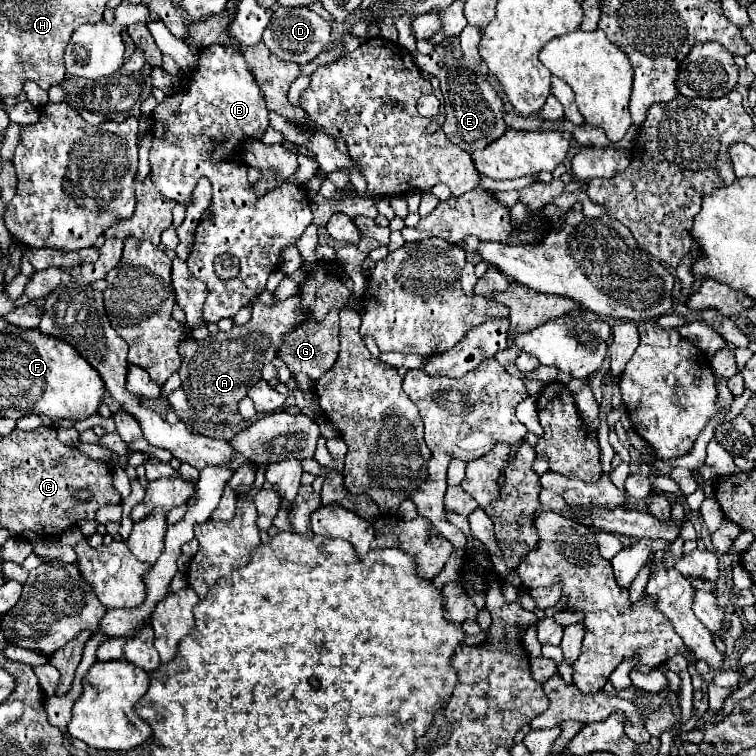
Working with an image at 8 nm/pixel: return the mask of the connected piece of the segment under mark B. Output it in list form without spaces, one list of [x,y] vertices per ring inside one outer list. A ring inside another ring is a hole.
[[[208,46],[200,52],[198,64],[190,76],[188,88],[166,96],[162,104],[158,104],[152,112],[152,134],[154,144],[150,150],[150,164],[152,164],[152,180],[158,192],[178,204],[188,204],[192,198],[192,190],[196,182],[206,176],[212,182],[214,198],[210,208],[204,212],[202,222],[196,228],[194,246],[188,256],[190,272],[200,278],[208,288],[208,298],[204,302],[204,320],[208,324],[218,324],[222,318],[234,318],[234,314],[250,304],[266,286],[268,274],[276,270],[278,256],[286,246],[296,244],[302,232],[312,224],[312,210],[308,206],[306,192],[296,184],[284,184],[270,194],[256,196],[250,182],[246,180],[248,166],[238,164],[232,160],[232,154],[238,150],[240,142],[250,136],[260,136],[268,128],[268,110],[266,100],[250,74],[244,56],[234,46]],[[220,254],[232,254],[240,262],[240,272],[232,280],[220,280],[214,272],[214,260]]]

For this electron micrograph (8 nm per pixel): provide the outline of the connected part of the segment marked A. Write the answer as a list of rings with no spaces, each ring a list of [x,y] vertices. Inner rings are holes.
[[[330,278],[328,282],[322,284],[322,290],[318,290],[308,310],[302,306],[300,296],[302,294],[296,292],[274,306],[254,302],[252,316],[244,326],[232,326],[230,332],[220,330],[218,334],[210,334],[206,340],[198,342],[194,338],[188,338],[178,346],[178,352],[182,354],[184,360],[182,380],[188,386],[186,378],[190,376],[190,406],[194,410],[204,410],[208,406],[238,404],[246,396],[248,388],[262,378],[262,368],[278,356],[282,338],[288,334],[288,330],[294,330],[304,320],[322,320],[334,308],[342,310],[350,300],[352,292],[344,286],[342,280]]]

